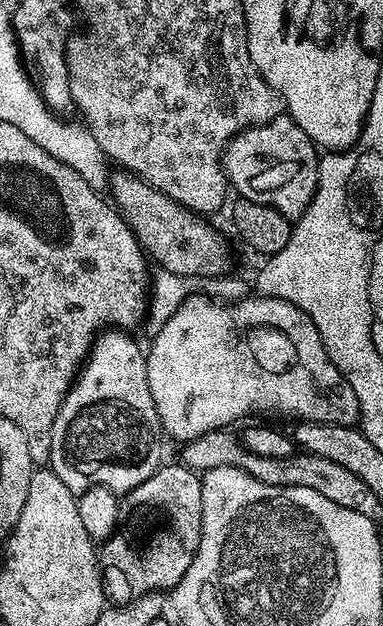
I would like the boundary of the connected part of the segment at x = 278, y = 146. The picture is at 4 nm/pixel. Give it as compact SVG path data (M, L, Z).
M282 114L265 125L243 130L223 152L223 170L228 185L244 201L263 204L285 215L288 221L296 222L312 202L319 175L319 152L304 129Z

